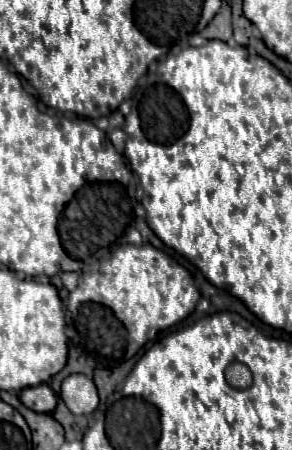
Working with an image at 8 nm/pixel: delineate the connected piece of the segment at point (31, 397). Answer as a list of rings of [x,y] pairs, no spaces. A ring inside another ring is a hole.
[[[39,384],[39,386],[33,386],[33,388],[25,388],[17,396],[19,396],[21,404],[25,404],[33,412],[51,414],[55,410],[55,404],[57,404],[57,396],[49,388],[49,384]]]

